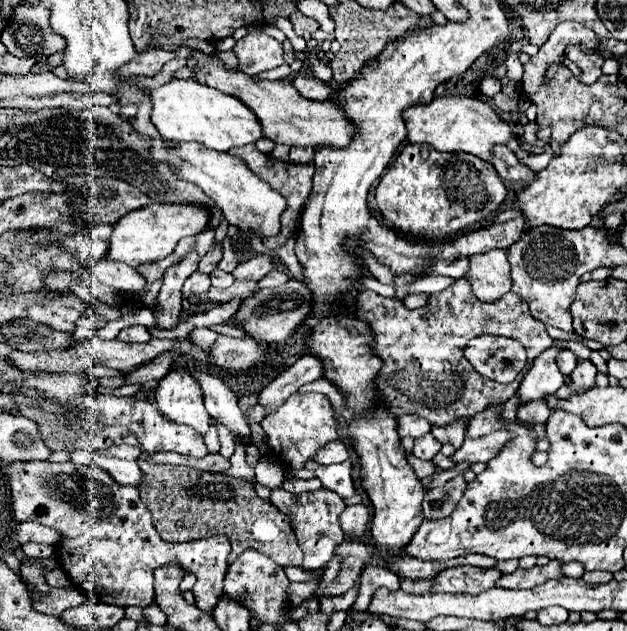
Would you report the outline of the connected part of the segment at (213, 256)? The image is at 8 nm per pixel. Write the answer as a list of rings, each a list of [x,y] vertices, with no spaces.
[[[216,246],[213,250],[210,250],[204,257],[202,257],[198,264],[198,270],[200,272],[210,274],[217,268],[218,262],[222,258],[222,250],[220,246]]]

